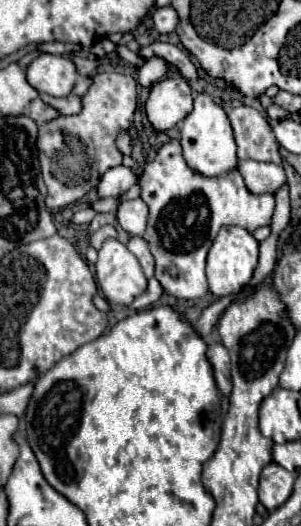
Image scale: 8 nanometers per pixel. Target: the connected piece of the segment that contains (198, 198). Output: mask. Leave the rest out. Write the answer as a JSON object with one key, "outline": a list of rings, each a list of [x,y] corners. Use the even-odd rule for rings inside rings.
{"outline":[[[179,139],[167,141],[157,151],[155,159],[145,165],[141,199],[149,207],[143,239],[149,243],[155,257],[155,279],[177,299],[199,299],[209,291],[205,257],[223,225],[239,225],[253,233],[259,227],[271,225],[275,209],[275,195],[251,193],[237,169],[219,177],[205,177],[191,169],[183,157]]]}

